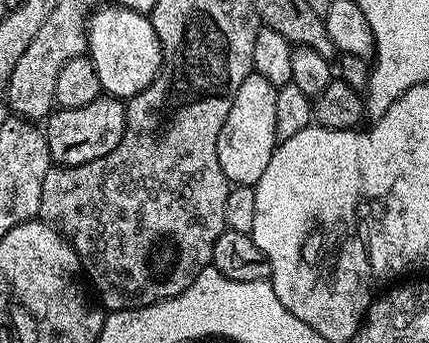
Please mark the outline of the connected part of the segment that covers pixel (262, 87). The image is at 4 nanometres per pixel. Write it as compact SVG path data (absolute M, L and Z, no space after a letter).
M249 73L246 79L242 79L242 87L238 87L238 95L234 95L234 103L230 106L230 115L226 115L226 123L222 123L222 131L218 135L218 163L222 163L222 171L226 179L232 185L251 185L255 187L262 179L266 171L266 163L274 155L277 147L275 104L277 86L272 85L260 73Z

